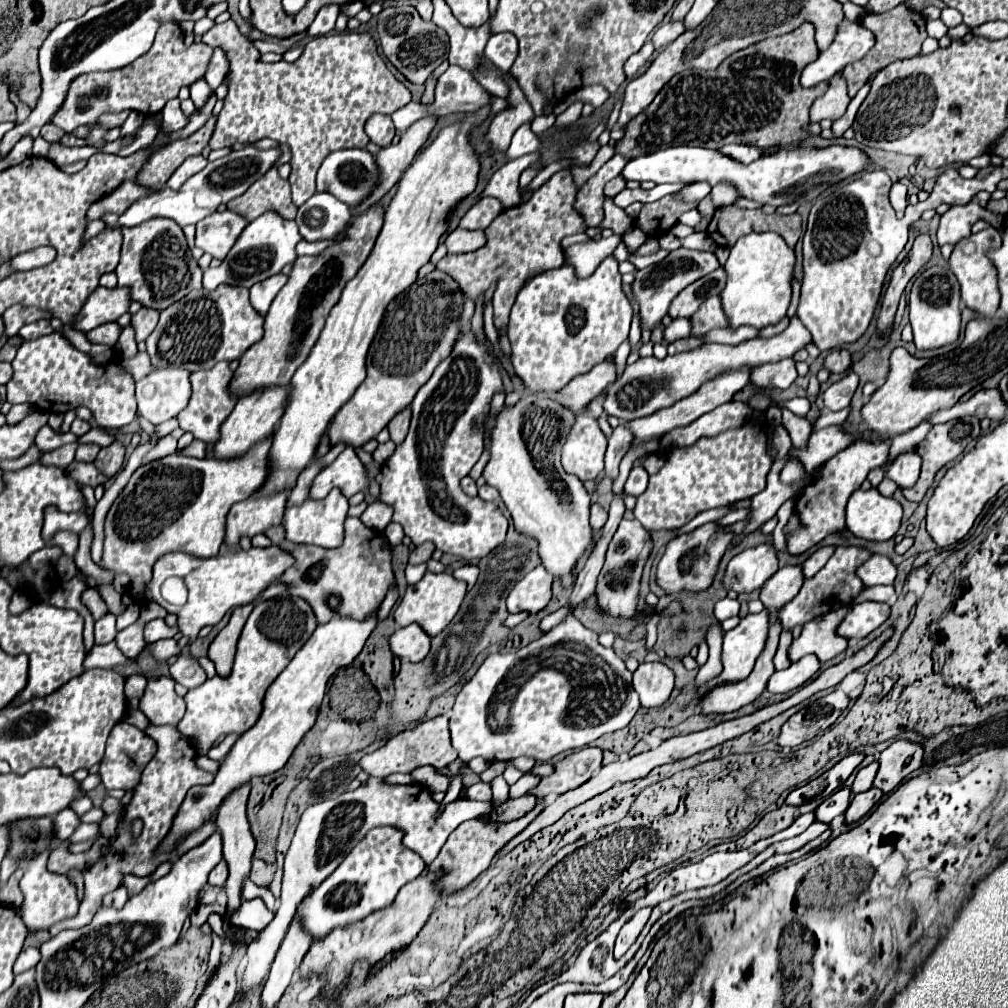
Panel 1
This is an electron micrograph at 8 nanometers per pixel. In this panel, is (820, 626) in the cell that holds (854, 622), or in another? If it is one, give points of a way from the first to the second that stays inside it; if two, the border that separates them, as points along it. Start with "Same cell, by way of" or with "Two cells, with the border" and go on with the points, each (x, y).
Two cells, with the border (848, 642), (836, 634), (836, 628), (839, 626), (840, 620), (843, 620), (844, 616), (852, 609), (852, 606)

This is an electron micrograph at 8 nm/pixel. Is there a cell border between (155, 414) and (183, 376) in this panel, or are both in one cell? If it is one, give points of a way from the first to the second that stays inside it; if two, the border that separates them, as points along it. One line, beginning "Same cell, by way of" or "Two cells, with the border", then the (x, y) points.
Same cell, by way of (179, 391)

